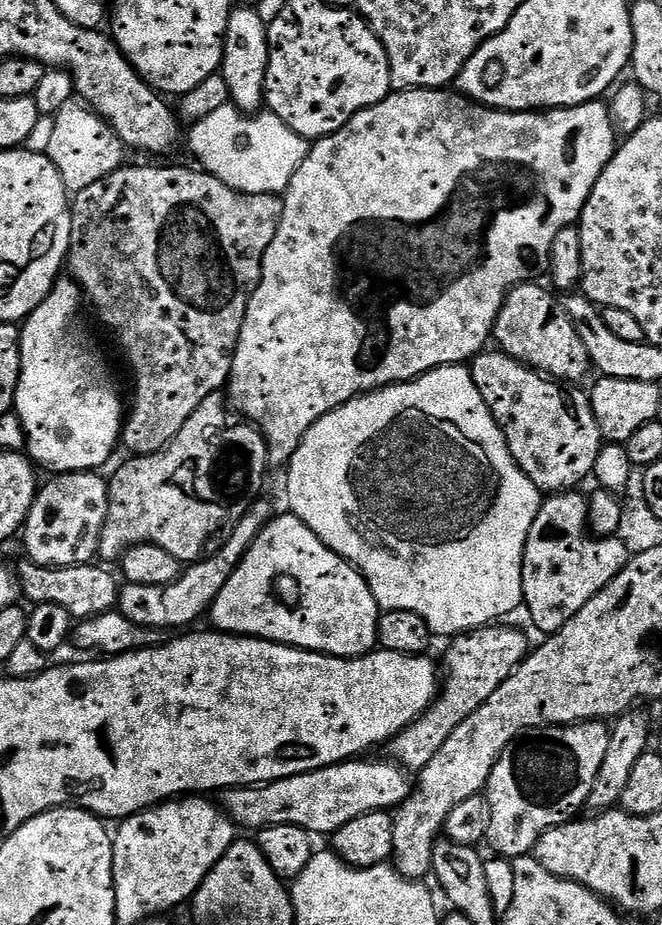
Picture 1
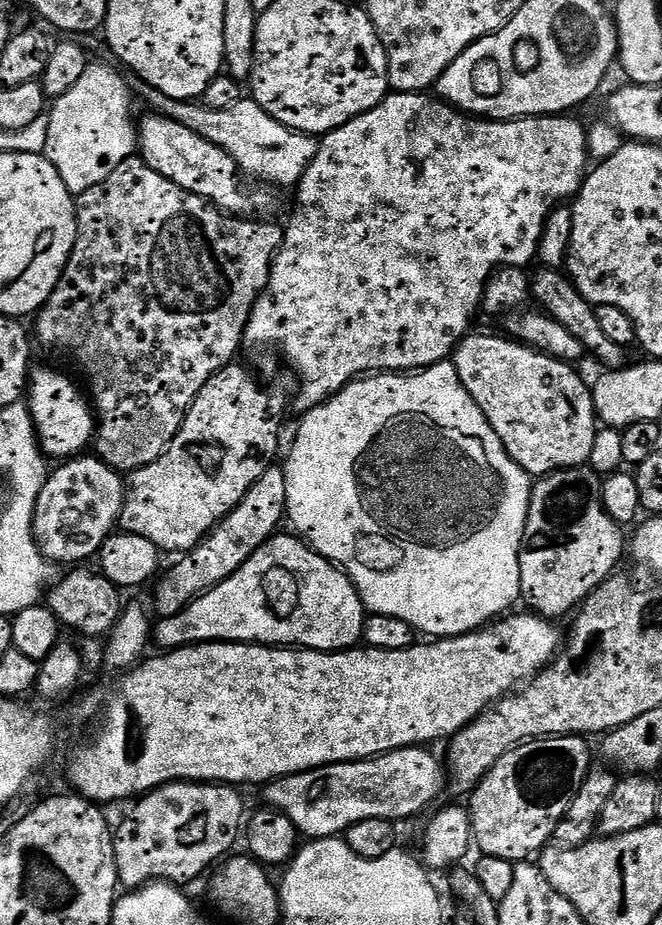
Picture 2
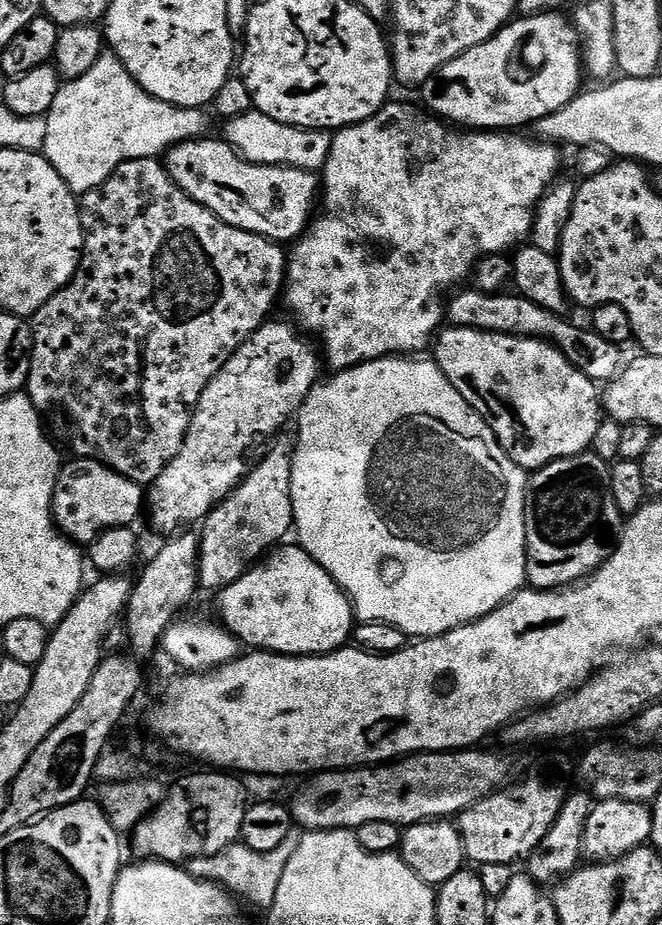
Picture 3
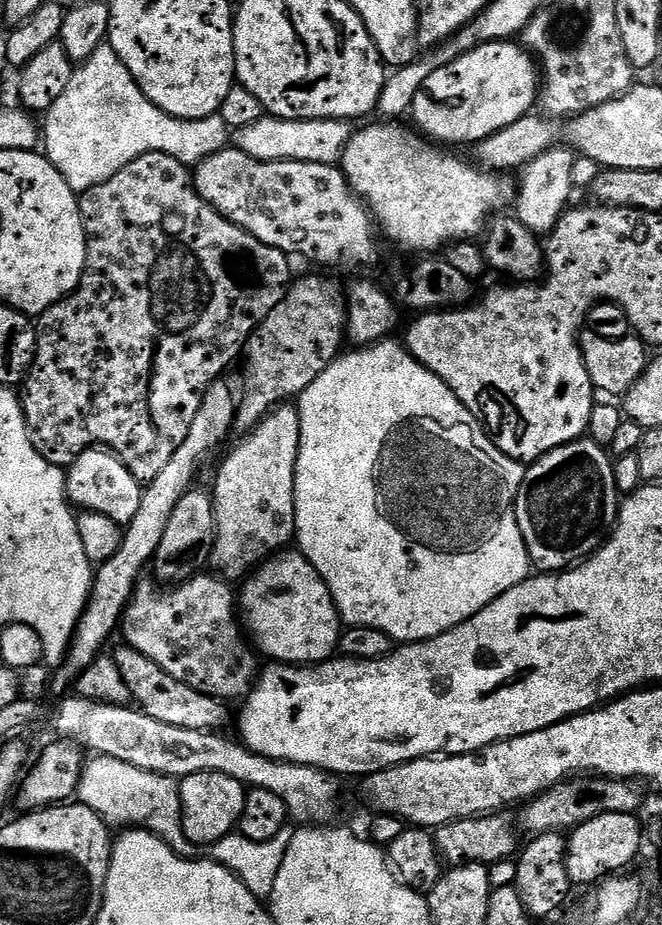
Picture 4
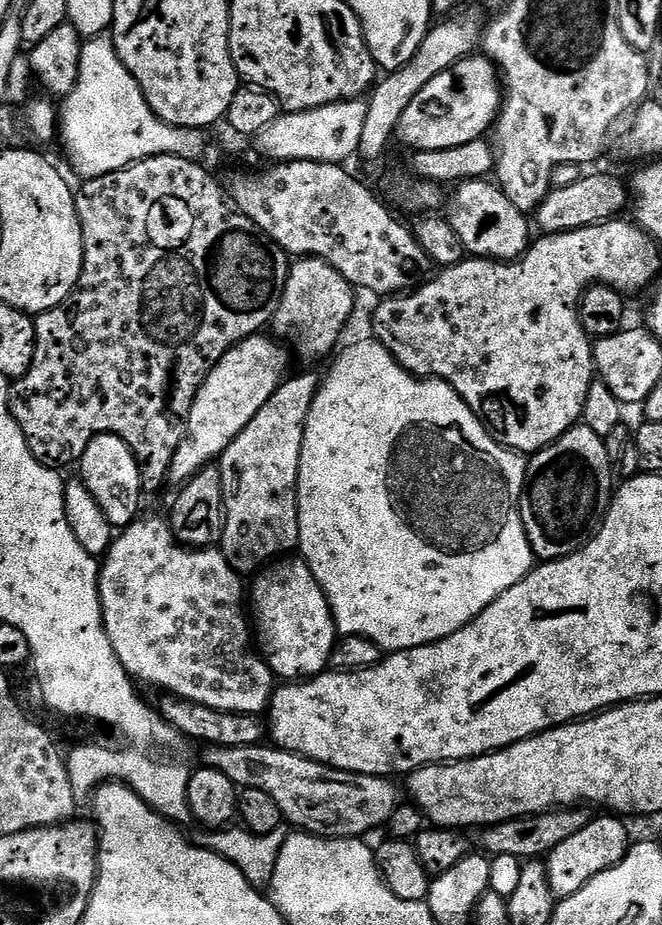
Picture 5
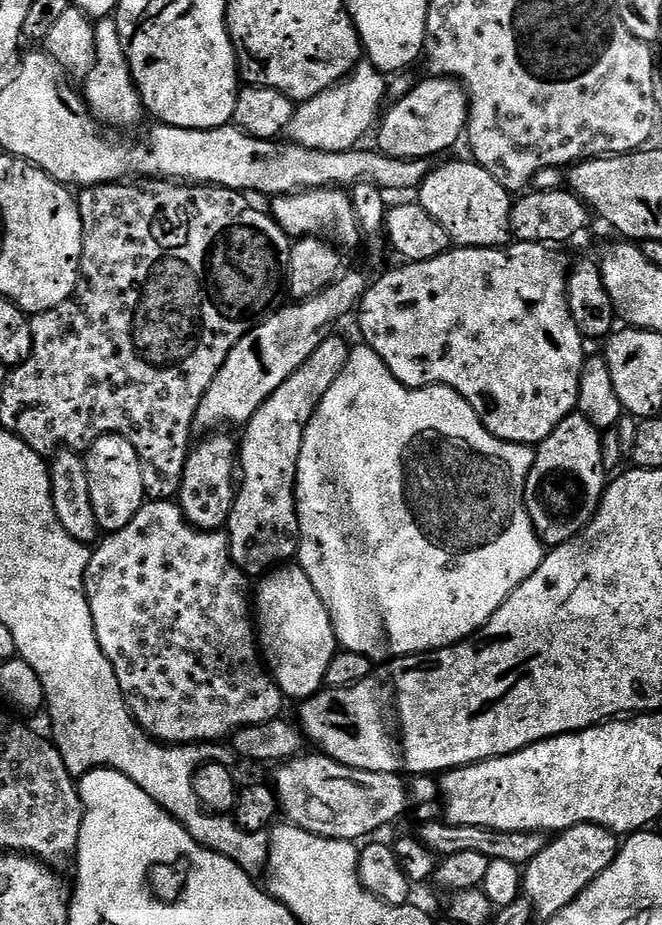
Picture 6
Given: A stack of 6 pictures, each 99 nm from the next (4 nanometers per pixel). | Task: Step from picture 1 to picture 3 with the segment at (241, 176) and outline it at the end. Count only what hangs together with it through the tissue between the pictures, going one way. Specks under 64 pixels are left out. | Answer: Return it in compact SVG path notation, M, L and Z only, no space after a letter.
M255 110L227 121L223 127L223 139L227 140L228 145L242 158L255 164L283 164L286 168L301 168L307 172L323 169L333 138L331 131L286 126Z

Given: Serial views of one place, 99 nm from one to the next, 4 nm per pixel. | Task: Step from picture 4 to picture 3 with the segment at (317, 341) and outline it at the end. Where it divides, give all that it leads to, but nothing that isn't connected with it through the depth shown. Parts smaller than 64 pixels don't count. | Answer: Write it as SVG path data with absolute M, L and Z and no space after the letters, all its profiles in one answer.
M269 319L258 331L250 334L250 338L238 346L230 362L226 362L226 366L210 378L206 390L202 390L182 450L178 450L174 462L170 462L170 466L166 466L166 470L162 470L162 474L150 485L146 496L147 511L152 511L152 524L158 531L176 534L192 526L195 520L196 523L203 521L217 504L221 504L238 487L253 466L264 459L265 452L279 437L276 435L283 430L284 423L299 413L310 390L321 379L322 356L317 345L305 338L295 323L287 324L276 319Z

